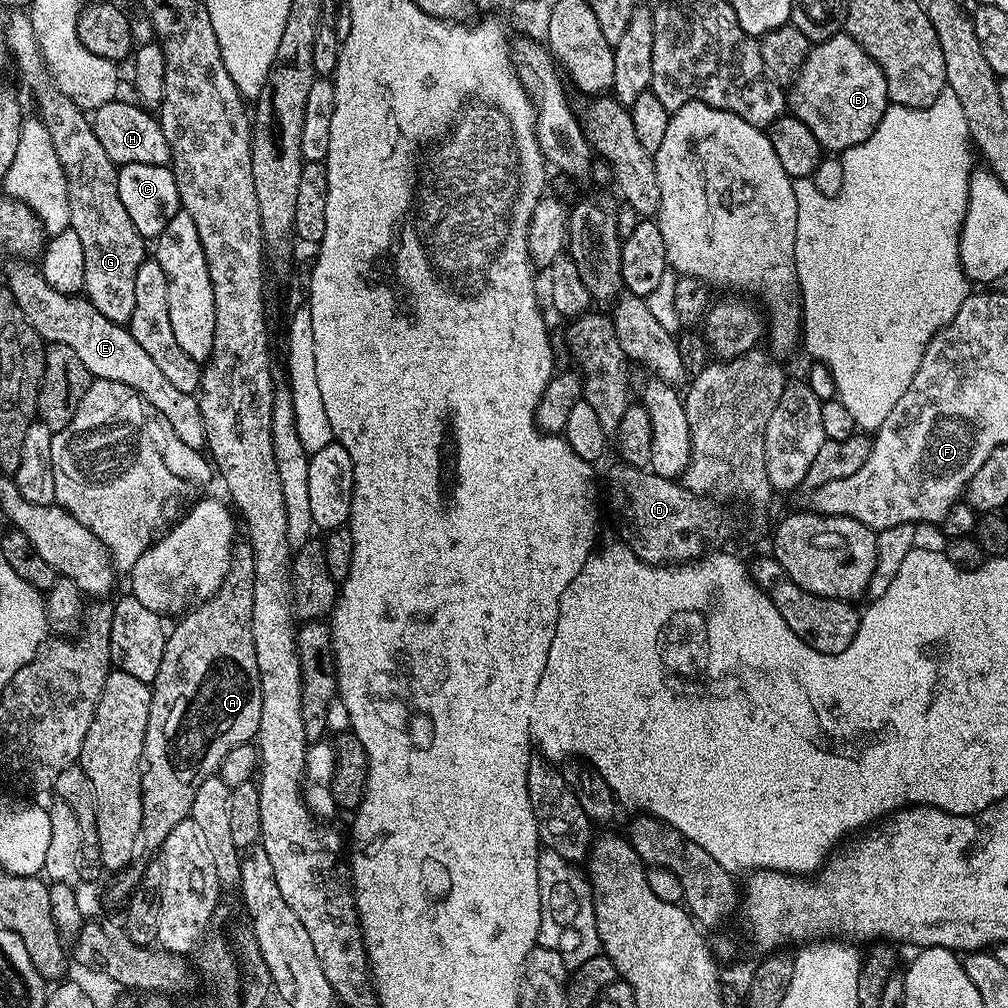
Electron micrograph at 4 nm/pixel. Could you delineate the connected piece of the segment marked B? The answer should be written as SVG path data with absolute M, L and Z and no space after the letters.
M841 34L813 43L802 70L791 81L786 92L791 115L810 126L810 134L818 138L821 149L842 154L858 142L866 142L890 106L888 83L874 58L853 36Z

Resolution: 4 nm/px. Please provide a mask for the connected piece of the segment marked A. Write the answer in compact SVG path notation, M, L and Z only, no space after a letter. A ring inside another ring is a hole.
M240 543L232 549L222 586L205 604L181 615L176 629L167 633L162 666L150 686L150 722L140 766L143 847L163 849L170 830L191 817L198 786L219 773L222 758L234 746L253 743L260 730L262 686L252 637L254 554L251 544Z

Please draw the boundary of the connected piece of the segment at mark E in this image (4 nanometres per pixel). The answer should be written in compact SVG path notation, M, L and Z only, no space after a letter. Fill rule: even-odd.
M13 259L8 268L6 283L14 294L14 302L22 306L22 314L26 314L26 322L34 326L41 340L48 344L65 344L78 354L82 366L86 366L89 377L110 382L122 382L130 386L154 410L158 410L170 422L174 434L186 442L186 446L197 450L203 449L208 442L206 426L202 418L200 401L193 393L177 390L163 376L162 370L138 342L134 342L131 332L122 324L115 324L110 318L103 316L83 295L59 293L46 282L46 278L38 270L35 263Z

